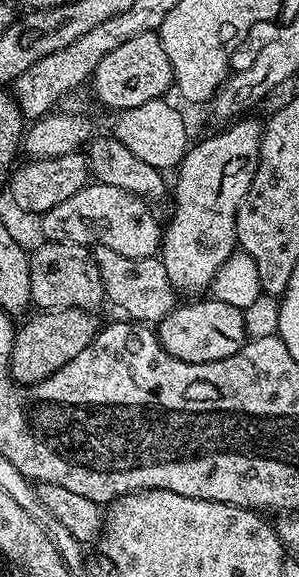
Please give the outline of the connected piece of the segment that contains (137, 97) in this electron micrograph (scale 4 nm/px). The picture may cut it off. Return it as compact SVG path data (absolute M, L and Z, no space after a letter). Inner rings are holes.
M157 32L141 33L136 35L136 39L128 39L128 43L120 43L116 51L108 51L108 55L104 55L94 68L93 81L94 93L100 104L125 111L128 107L137 109L140 103L162 99L174 84L174 72L172 63L168 63L168 55L164 55L162 40Z

